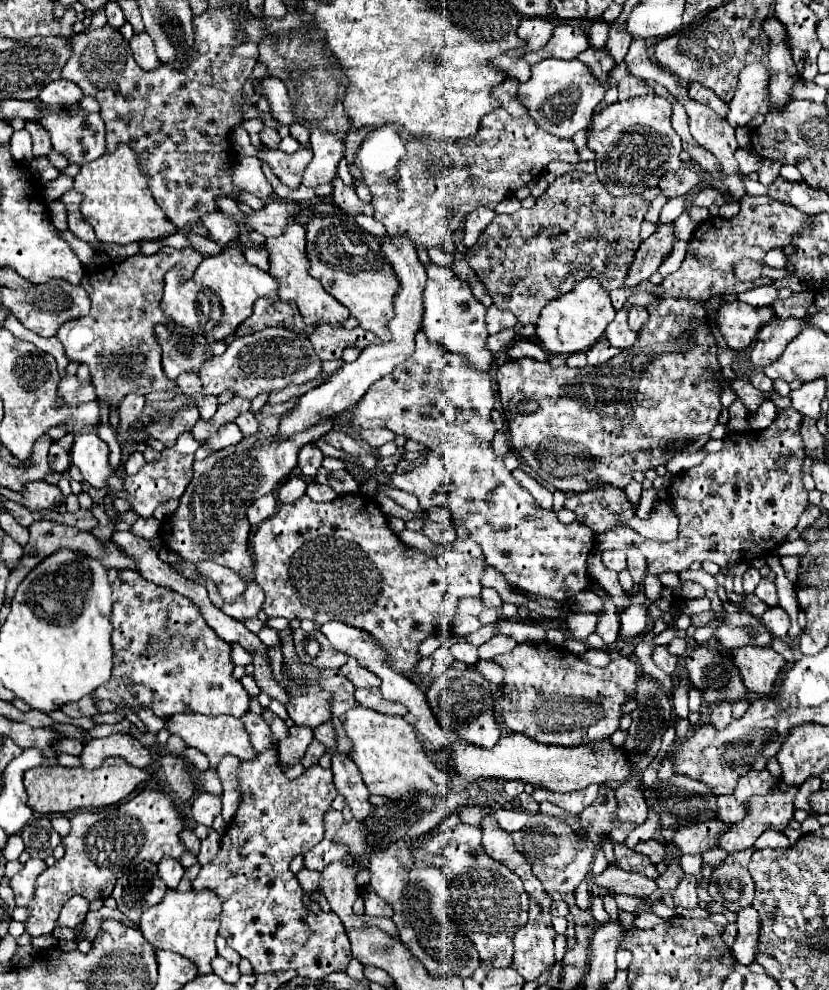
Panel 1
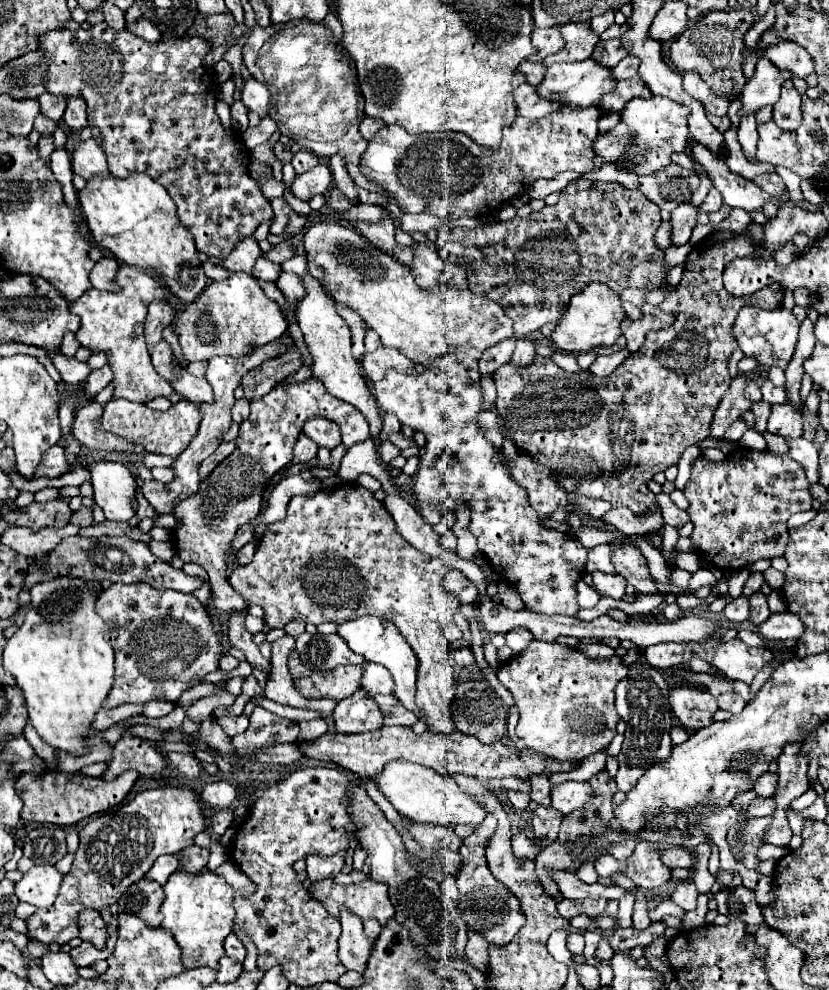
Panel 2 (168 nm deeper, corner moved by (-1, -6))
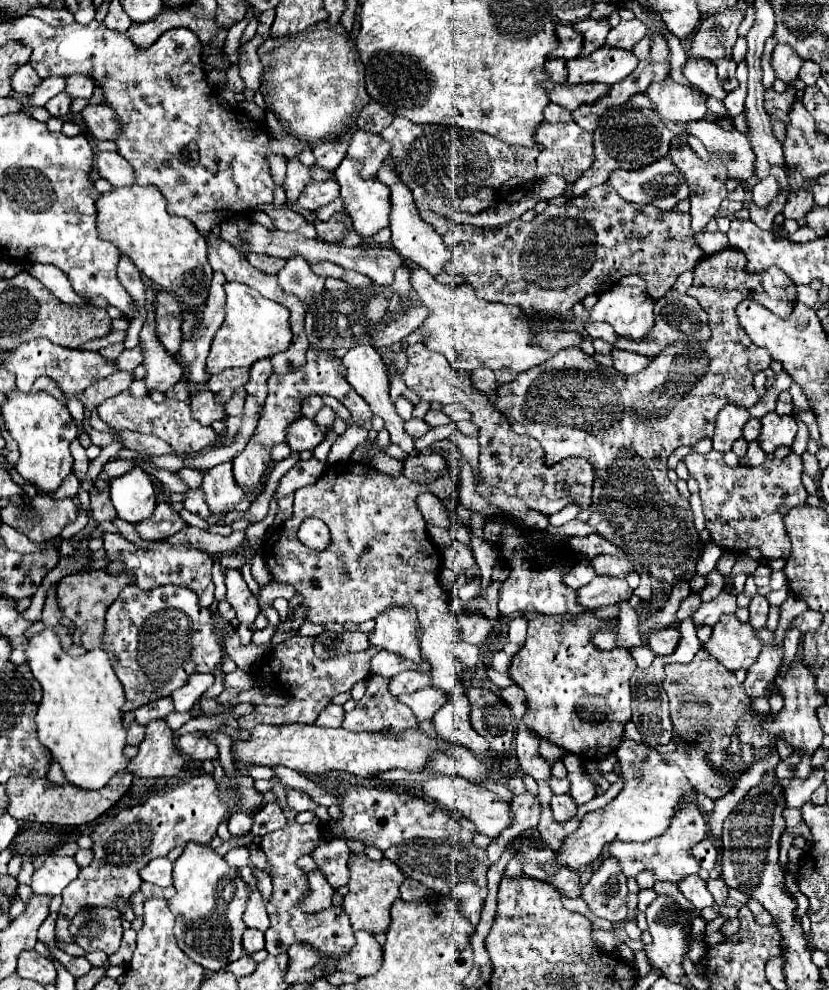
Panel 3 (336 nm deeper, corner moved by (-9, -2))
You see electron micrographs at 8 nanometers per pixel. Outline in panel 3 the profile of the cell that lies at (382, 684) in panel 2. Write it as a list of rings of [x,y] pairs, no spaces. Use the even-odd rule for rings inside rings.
[[[401,672],[397,676],[391,678],[389,684],[389,692],[393,696],[401,696],[407,692],[415,692],[421,688],[431,686],[431,676],[429,674],[421,674],[421,672]]]

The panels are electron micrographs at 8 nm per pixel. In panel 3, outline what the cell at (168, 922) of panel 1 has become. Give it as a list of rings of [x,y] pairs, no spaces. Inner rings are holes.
[[[189,842],[173,864],[173,886],[177,894],[167,904],[177,916],[173,932],[179,948],[193,962],[215,972],[241,958],[245,954],[241,936],[247,930],[241,916],[247,908],[249,890],[239,876],[239,870],[229,866],[225,858],[211,848]]]

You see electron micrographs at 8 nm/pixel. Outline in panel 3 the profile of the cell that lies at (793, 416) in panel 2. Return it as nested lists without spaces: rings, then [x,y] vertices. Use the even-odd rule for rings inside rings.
[[[769,412],[761,418],[761,432],[757,436],[759,446],[771,454],[777,446],[791,446],[797,434],[797,422],[793,416],[777,416]]]

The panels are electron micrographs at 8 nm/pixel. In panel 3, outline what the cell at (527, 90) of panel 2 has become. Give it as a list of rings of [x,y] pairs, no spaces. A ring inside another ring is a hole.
[[[557,84],[553,90],[549,90],[551,102],[569,110],[579,108],[581,104],[593,104],[605,94],[609,94],[607,84]]]

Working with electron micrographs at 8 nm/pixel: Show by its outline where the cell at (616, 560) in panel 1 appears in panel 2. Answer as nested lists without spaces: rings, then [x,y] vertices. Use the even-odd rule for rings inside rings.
[[[593,572],[593,588],[605,596],[611,598],[623,598],[627,580],[621,574],[605,574],[605,572]]]

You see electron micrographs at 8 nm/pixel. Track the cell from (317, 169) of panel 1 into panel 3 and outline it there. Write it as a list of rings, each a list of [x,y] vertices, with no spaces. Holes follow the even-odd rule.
[[[331,176],[331,180],[327,180],[327,182],[309,184],[301,192],[297,204],[301,208],[307,208],[307,210],[317,210],[317,208],[327,206],[329,202],[333,202],[337,196],[339,196],[339,184],[335,184],[335,178]]]

